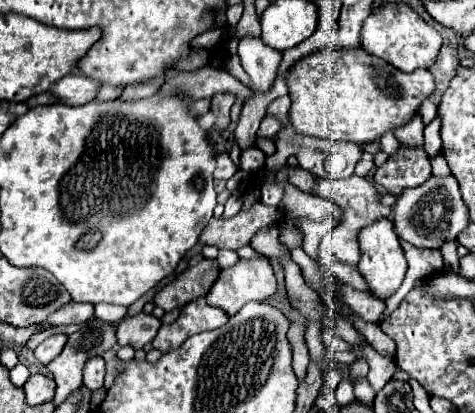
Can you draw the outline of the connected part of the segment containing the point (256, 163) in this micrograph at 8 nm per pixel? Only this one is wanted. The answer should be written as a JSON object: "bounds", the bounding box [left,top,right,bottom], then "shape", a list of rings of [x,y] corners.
{"bounds":[240,148,266,172],"shape":[[[246,148],[246,152],[240,152],[240,170],[244,172],[258,172],[264,168],[266,154],[258,148]]]}

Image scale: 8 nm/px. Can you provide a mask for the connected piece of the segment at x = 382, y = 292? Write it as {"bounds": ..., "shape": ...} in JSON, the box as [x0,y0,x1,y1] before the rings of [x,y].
{"bounds":[358,220,408,300],"shape":[[[378,220],[372,226],[362,228],[358,238],[360,238],[360,250],[362,250],[362,256],[358,262],[358,272],[368,282],[370,296],[378,298],[378,300],[386,300],[400,288],[400,284],[404,282],[404,276],[406,276],[406,270],[408,270],[404,250],[394,232],[394,224],[390,220]]]}

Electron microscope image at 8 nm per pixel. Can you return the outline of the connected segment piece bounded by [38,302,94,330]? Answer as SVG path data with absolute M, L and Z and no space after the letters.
M70 302L66 306L62 306L58 312L54 312L54 316L48 316L44 322L40 322L38 328L46 330L46 328L64 326L64 324L82 324L82 322L90 320L92 316L94 316L94 306L92 304Z

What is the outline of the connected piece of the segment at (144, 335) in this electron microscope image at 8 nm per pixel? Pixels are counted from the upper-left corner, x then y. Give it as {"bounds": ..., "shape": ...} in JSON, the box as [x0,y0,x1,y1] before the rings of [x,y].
{"bounds":[116,312,162,350],"shape":[[[138,312],[134,316],[126,314],[116,326],[118,346],[132,346],[134,350],[144,348],[154,340],[160,324],[162,322],[156,316],[146,312]]]}

